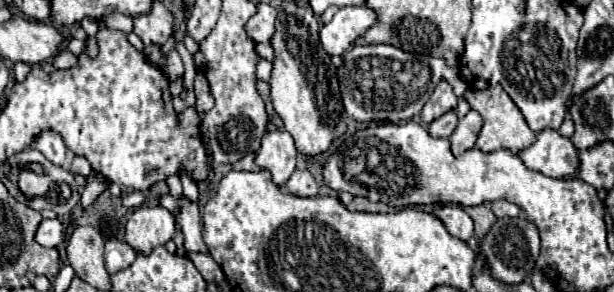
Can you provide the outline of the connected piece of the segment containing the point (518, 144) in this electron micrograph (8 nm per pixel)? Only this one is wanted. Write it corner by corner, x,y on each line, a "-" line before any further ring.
494,86
488,90
466,90
464,98
468,100
470,108
484,118
484,126
476,140
476,148
480,148
482,152
494,152
502,148
510,152
522,152
524,148
536,142
536,132
532,132
530,126
524,122
524,116
520,114
518,106
512,102
512,98
508,98
502,86

